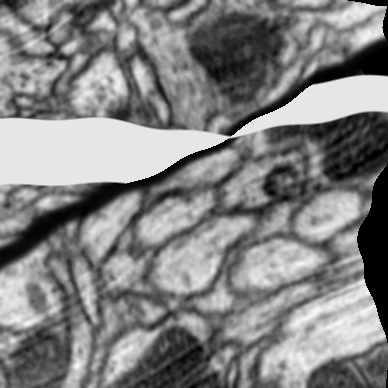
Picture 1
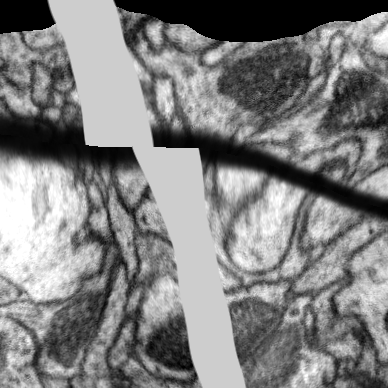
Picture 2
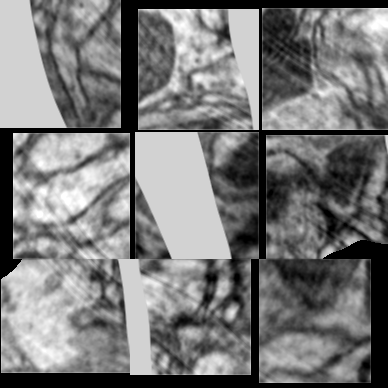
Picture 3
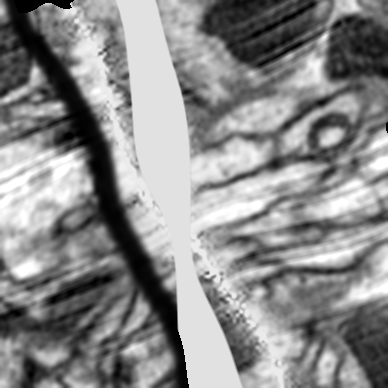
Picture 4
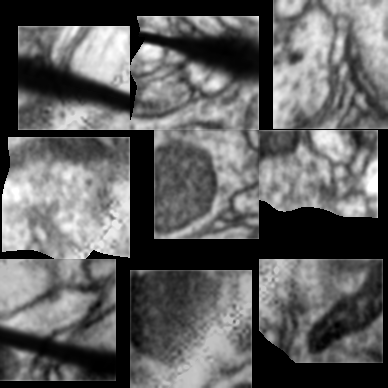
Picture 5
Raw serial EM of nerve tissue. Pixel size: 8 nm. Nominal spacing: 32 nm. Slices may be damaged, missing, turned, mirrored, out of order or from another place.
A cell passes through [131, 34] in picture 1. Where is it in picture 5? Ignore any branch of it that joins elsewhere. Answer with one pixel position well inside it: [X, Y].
[341, 45]

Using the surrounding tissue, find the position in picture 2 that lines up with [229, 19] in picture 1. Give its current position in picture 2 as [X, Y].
[262, 53]

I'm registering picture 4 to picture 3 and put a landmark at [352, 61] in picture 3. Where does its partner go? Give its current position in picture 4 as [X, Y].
[299, 332]

